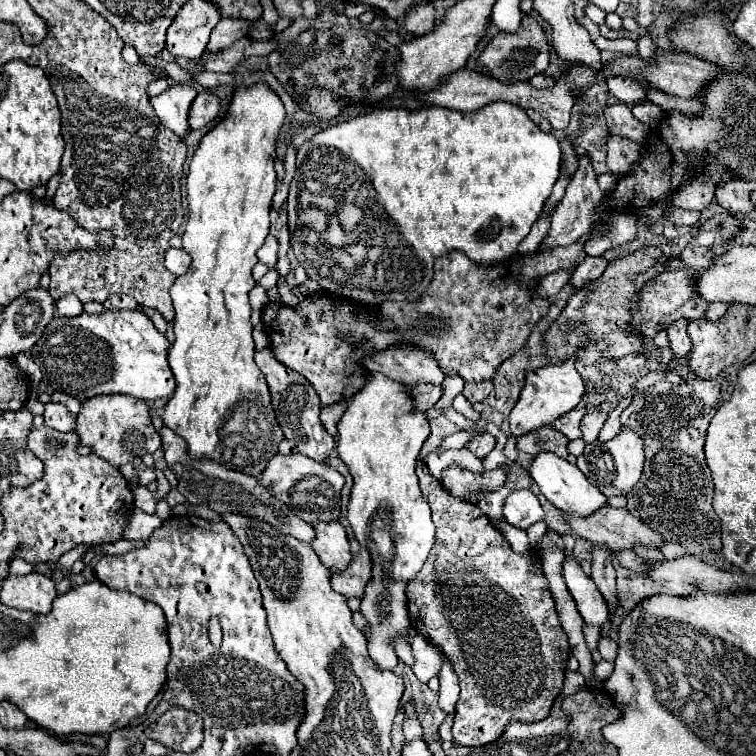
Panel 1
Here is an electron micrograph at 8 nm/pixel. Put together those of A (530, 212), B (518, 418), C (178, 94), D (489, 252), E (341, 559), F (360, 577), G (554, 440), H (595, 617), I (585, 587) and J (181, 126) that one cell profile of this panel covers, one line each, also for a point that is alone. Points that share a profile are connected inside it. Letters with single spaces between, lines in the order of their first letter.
A D
B
C J
E
F
G
H I

